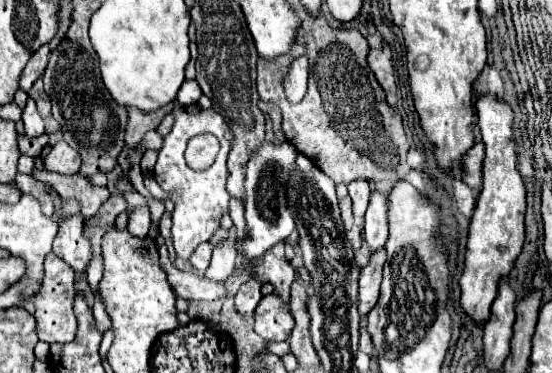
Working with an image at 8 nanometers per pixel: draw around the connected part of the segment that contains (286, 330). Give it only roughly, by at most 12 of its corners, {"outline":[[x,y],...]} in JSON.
{"outline":[[279,295],[261,299],[255,333],[287,341],[293,331],[289,303]]}

